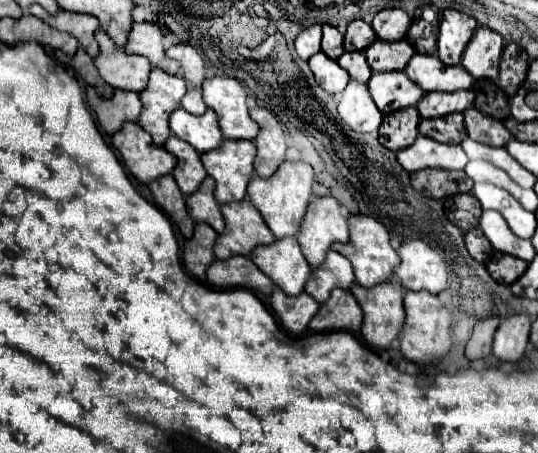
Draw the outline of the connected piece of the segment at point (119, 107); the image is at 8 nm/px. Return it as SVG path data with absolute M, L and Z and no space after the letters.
M92 87L86 89L86 99L90 109L96 113L100 127L106 133L114 133L124 121L136 121L142 109L138 93L116 89L110 99L100 99Z

